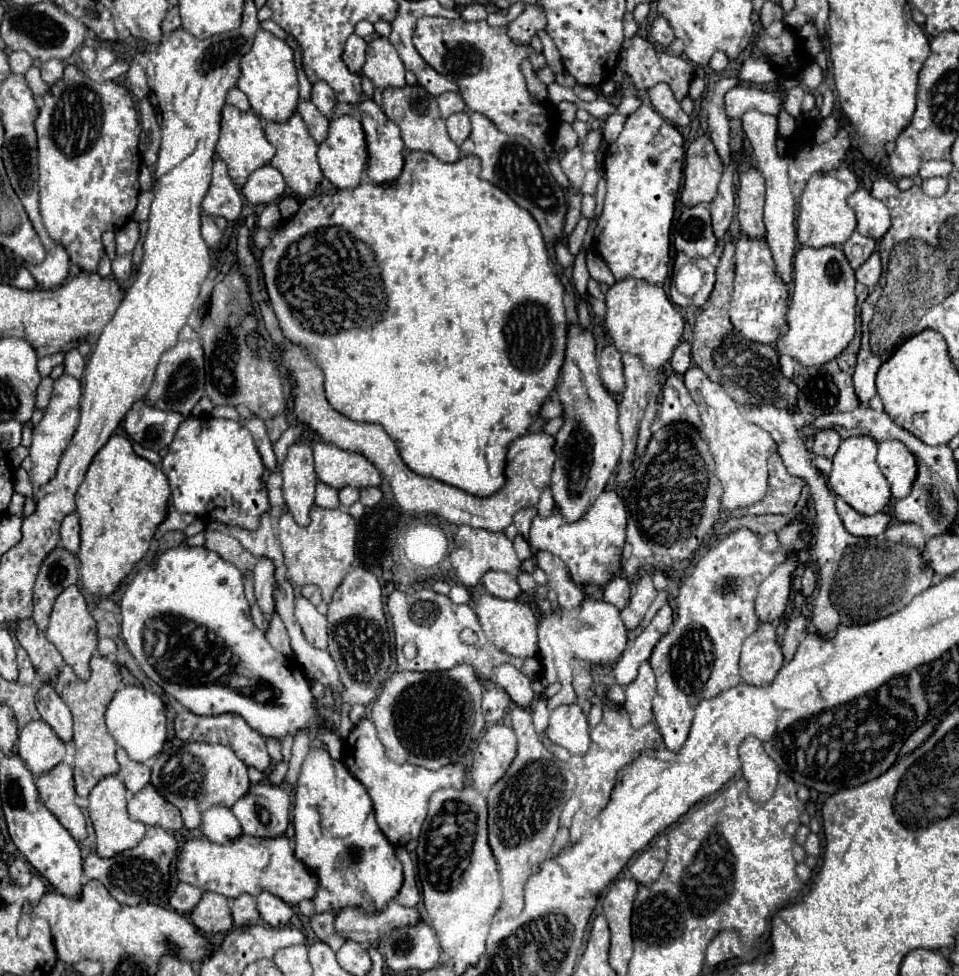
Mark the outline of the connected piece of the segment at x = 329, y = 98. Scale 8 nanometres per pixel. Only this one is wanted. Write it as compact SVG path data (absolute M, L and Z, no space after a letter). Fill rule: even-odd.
M321 80L321 84L313 84L311 102L319 108L319 112L323 112L329 118L333 114L333 106L335 106L335 92L333 92L333 88L329 88L329 84L325 84L323 80Z

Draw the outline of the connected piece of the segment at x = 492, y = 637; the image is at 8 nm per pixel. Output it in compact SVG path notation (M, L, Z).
M481 594L475 602L475 612L479 618L479 624L489 638L491 644L495 644L499 650L517 656L517 658L533 658L539 654L537 646L537 616L531 610L531 606L517 602L517 600L501 600L491 594Z

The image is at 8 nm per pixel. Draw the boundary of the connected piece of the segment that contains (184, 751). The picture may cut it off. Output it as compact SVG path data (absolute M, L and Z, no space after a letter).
M185 742L173 754L161 752L153 764L151 784L167 802L181 810L185 828L189 830L201 826L201 812L217 804L231 808L251 786L247 766L235 756L233 750L223 744L207 742Z

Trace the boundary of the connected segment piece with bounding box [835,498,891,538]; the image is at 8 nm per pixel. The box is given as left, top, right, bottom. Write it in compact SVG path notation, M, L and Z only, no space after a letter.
M837 498L835 504L837 504L837 514L839 514L845 530L853 536L863 536L863 538L879 536L889 526L891 518L885 512L877 512L873 516L863 516L857 510L853 510L843 498Z

